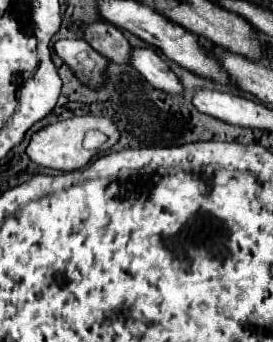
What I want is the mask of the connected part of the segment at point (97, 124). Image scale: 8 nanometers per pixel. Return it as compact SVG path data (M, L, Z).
M85 115L85 117L73 117L73 119L67 119L67 121L57 121L53 125L47 125L43 127L41 131L37 131L29 145L27 145L27 155L33 163L41 165L41 167L47 167L47 169L55 169L55 171L75 171L83 165L89 163L89 159L97 153L97 151L87 151L83 149L83 139L85 139L85 133L89 129L97 129L101 133L107 135L107 141L101 149L109 149L117 139L119 139L119 133L117 133L117 127L111 119L105 119L105 117L91 117L91 115Z

